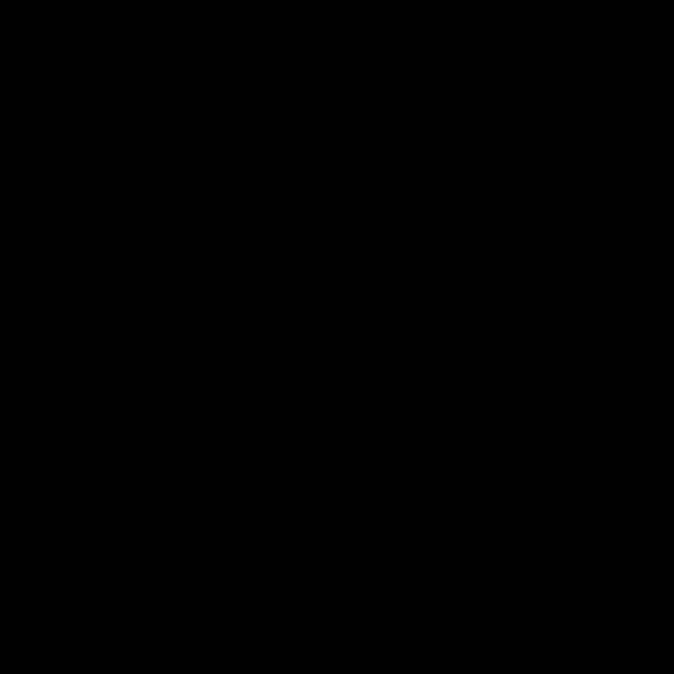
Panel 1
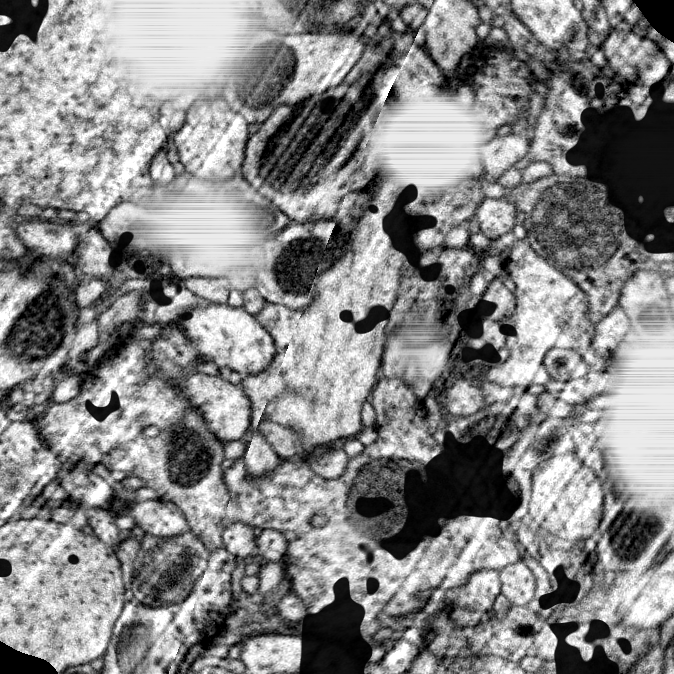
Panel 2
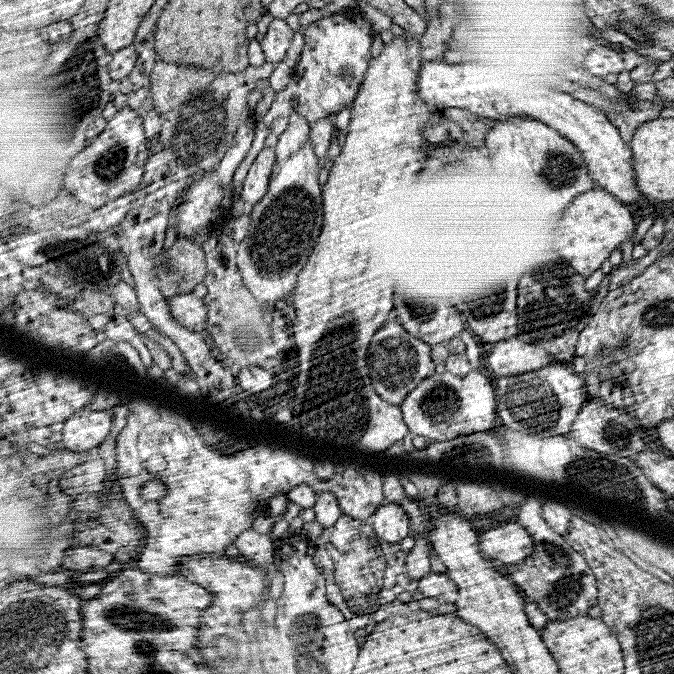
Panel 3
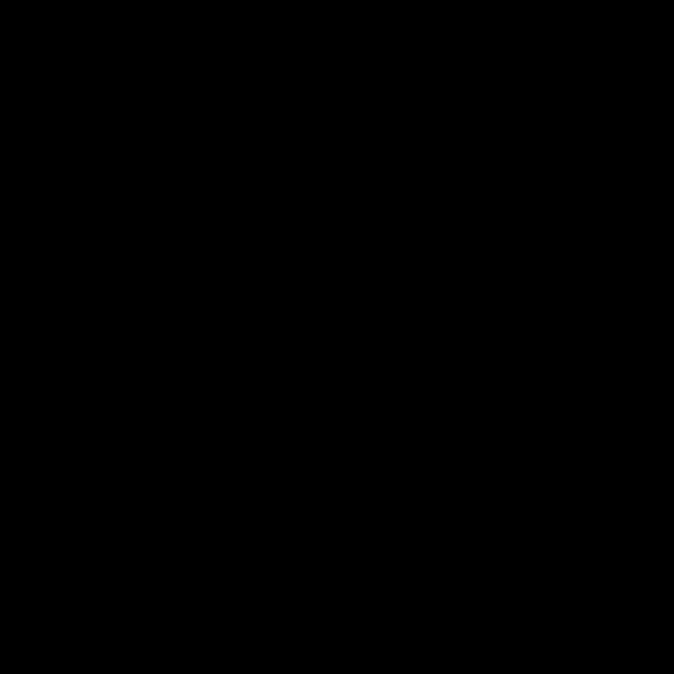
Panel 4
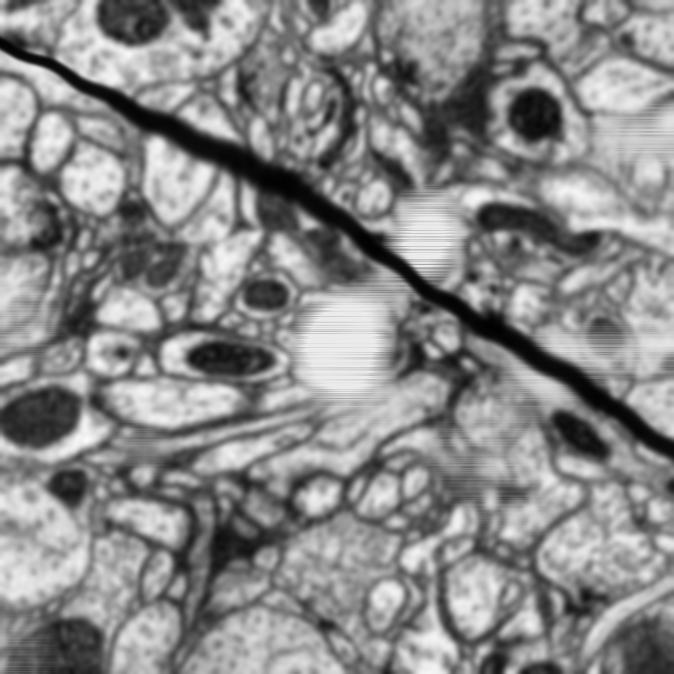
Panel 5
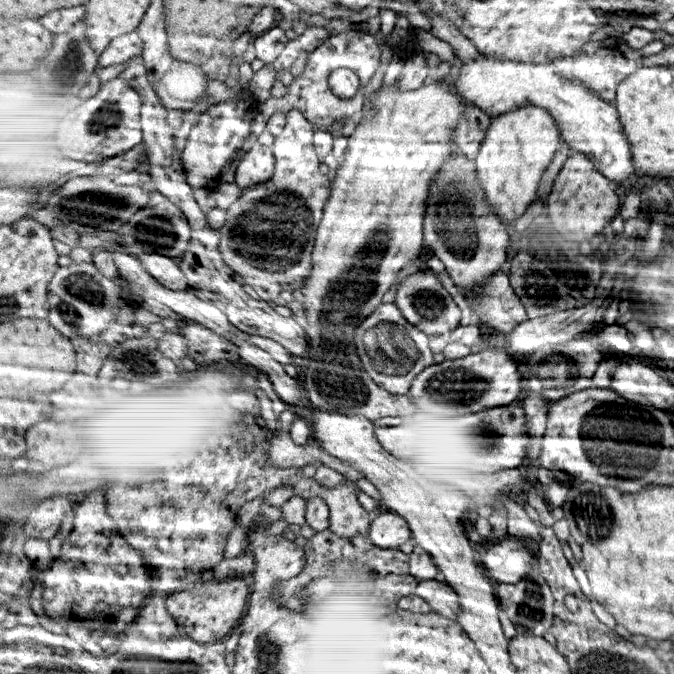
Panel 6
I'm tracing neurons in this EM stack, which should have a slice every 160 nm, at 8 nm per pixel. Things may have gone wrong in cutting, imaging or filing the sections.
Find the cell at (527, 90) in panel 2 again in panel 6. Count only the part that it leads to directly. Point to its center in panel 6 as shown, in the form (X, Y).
(360, 53)

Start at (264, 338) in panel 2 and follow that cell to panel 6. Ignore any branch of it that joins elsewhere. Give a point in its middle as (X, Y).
(485, 380)

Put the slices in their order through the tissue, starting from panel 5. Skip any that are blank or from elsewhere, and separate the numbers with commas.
5, 6, 3, 2

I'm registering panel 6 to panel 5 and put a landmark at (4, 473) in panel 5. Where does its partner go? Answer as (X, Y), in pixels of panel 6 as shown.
(658, 502)

